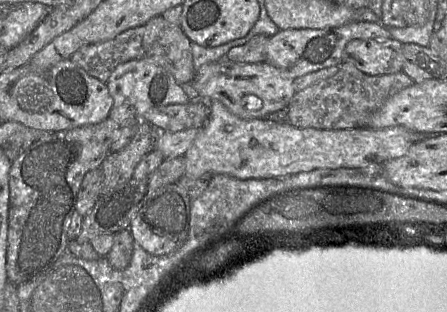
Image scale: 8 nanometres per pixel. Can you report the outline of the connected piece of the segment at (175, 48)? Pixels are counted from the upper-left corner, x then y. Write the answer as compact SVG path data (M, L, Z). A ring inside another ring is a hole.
M162 15L150 19L144 25L128 29L114 39L88 44L75 51L69 58L90 76L105 83L112 71L121 63L130 60L149 60L170 72L177 83L192 82L195 76L191 41L180 26L166 21Z

